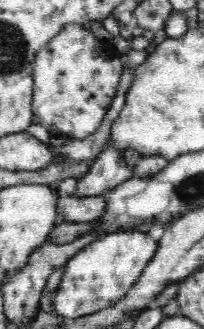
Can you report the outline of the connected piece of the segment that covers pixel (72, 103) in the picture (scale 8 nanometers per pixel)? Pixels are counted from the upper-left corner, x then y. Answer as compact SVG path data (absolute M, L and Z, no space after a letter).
M78 23L67 24L62 27L62 30L58 31L58 34L54 35L54 38L51 38L39 51L33 62L33 94L32 94L32 110L34 116L38 117L40 125L42 125L47 131L50 132L53 136L62 136L83 139L92 134L96 134L96 130L102 124L102 120L106 114L108 114L108 109L112 105L112 102L116 96L115 92L118 89L121 74L124 70L123 56L118 56L118 52L114 50L114 56L105 56L103 50L106 46L106 43L102 38L98 38L98 34L93 34L90 29L86 29L86 26L83 26Z

